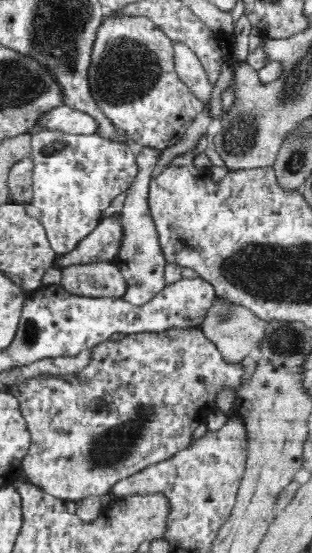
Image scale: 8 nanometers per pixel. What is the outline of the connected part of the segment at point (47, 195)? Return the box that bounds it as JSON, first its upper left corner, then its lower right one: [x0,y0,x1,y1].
[30,130,138,256]

